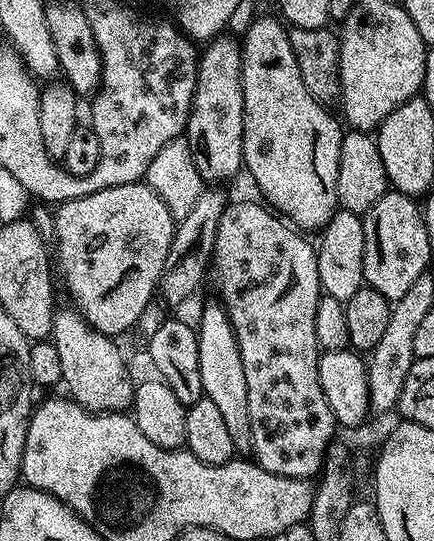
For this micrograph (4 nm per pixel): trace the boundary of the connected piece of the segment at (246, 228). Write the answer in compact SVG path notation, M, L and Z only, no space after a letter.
M237 201L234 205L233 202L226 204L215 235L211 273L212 276L213 274L217 276L217 293L221 296L218 298L220 304L225 306L225 314L229 316L229 322L237 336L239 355L243 359L243 375L247 375L247 403L251 407L251 435L253 436L252 460L275 475L313 479L321 472L321 464L325 461L329 446L335 441L333 429L338 428L331 407L327 407L323 387L319 387L319 359L323 350L321 344L315 339L315 307L323 294L319 283L317 251L314 242L312 240L309 242L305 238L308 236L302 235L292 224L286 223L276 212L270 211L264 204L262 205L256 205L253 201Z

